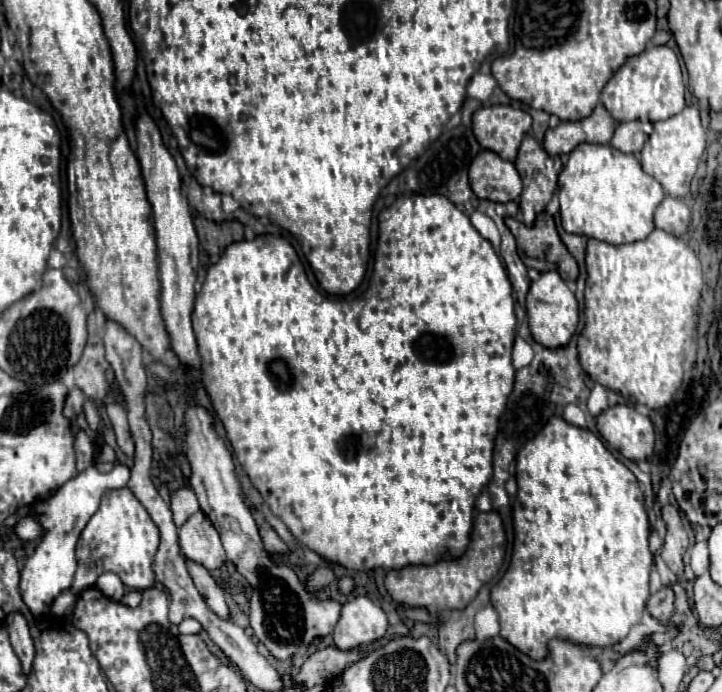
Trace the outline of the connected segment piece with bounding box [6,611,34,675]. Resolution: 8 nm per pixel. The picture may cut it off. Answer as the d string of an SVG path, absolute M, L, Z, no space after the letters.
M8 613L6 615L6 629L10 633L10 643L14 647L14 651L18 653L22 665L24 665L24 673L30 673L30 665L34 661L34 643L30 637L30 629L28 629L28 621L22 613Z

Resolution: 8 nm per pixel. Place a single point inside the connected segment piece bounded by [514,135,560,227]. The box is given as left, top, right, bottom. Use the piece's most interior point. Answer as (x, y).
(540, 175)

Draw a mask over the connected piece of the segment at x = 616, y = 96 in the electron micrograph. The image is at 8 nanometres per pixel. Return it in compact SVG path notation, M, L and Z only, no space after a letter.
M662 45L662 47L648 47L640 55L632 57L620 71L606 83L602 89L602 103L610 111L616 121L660 121L680 113L686 107L684 101L684 79L680 71L680 63L676 53Z

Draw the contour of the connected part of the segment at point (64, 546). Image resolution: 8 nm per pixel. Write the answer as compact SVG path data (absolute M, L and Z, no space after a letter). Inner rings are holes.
M92 463L82 473L78 473L74 479L66 481L52 497L48 497L46 501L36 501L31 505L31 508L36 508L36 513L33 510L29 514L36 516L45 531L36 551L24 563L24 569L22 569L22 575L20 575L20 595L22 595L22 601L26 603L26 607L30 609L30 613L34 617L48 613L52 601L62 591L70 589L74 573L76 573L74 547L76 547L76 541L86 527L86 523L90 521L90 517L98 511L100 495L106 489L126 487L128 479L130 479L130 469L122 463L116 463L114 469L106 475L98 473L96 465Z

